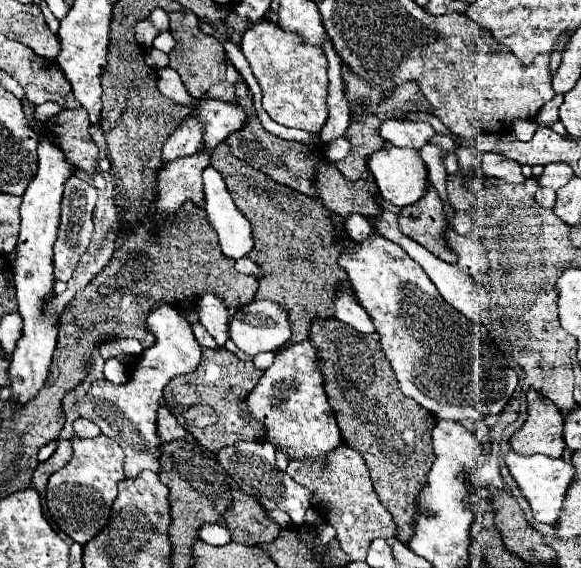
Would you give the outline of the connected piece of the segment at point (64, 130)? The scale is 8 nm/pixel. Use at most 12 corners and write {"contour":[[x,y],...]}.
{"contour":[[85,109],[49,125],[71,169],[93,175],[99,149]]}

